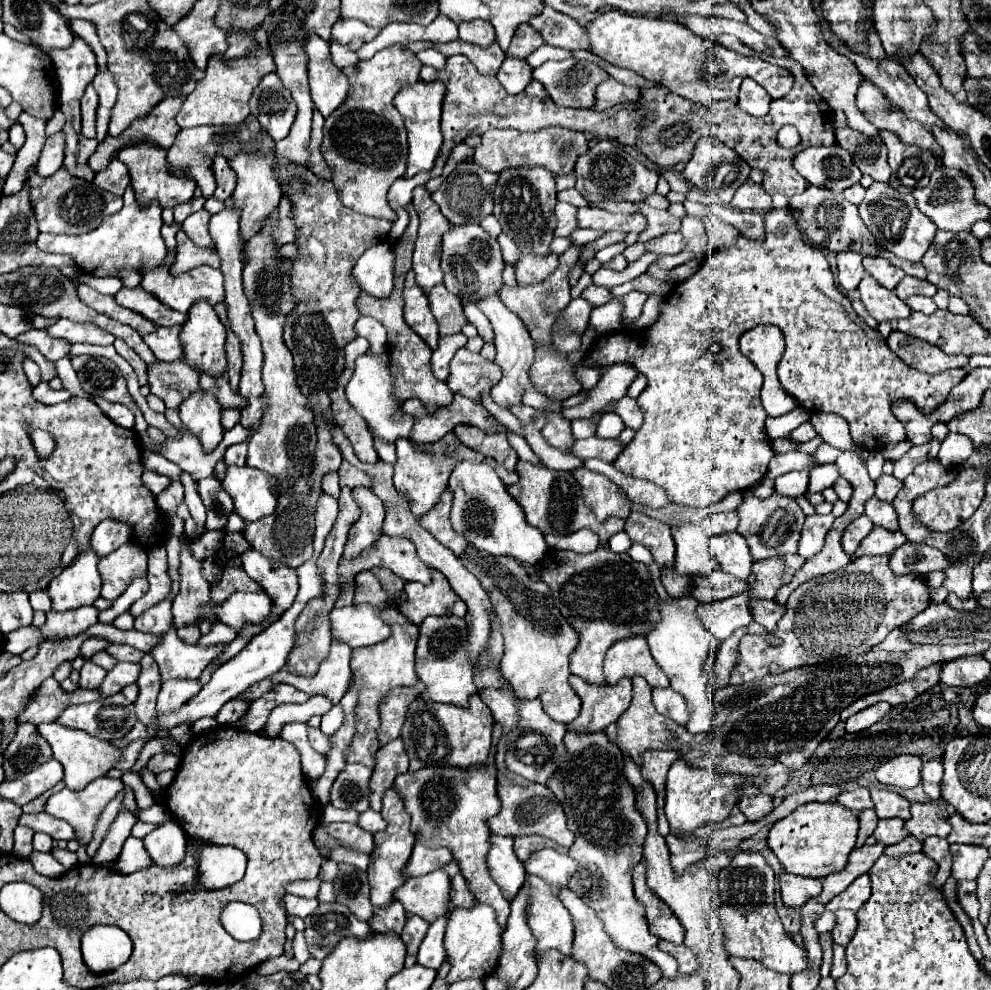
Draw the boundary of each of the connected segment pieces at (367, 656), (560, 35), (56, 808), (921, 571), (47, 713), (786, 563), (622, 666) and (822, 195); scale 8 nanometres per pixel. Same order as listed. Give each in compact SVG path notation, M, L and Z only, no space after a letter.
M386 607L384 617L392 627L392 639L386 639L384 643L376 643L370 647L354 649L352 663L350 663L354 677L360 679L362 691L360 691L360 703L356 705L356 739L352 739L348 747L348 763L362 763L370 769L374 769L376 765L374 755L380 749L380 741L378 741L380 703L392 689L414 687L418 683L418 675L414 671L414 649L418 639L418 627L408 623L404 615L400 615L400 611L396 611L394 607Z
M544 7L536 19L530 21L530 25L542 35L544 43L562 47L568 51L574 49L588 49L588 39L584 37L584 27L572 21L572 17L554 11L552 7Z
M98 777L90 781L82 791L70 791L64 787L60 793L54 793L46 801L44 811L68 821L76 831L76 839L88 845L92 841L92 831L98 815L106 803L122 791L122 787L124 783L120 779L110 777Z
M904 543L896 547L890 555L890 569L896 575L926 575L932 571L944 571L948 567L948 559L944 555L924 543Z
M48 677L38 689L36 693L30 697L28 705L24 707L24 711L18 715L18 725L22 723L32 723L32 725L40 725L40 723L50 723L56 721L60 717L60 713L70 707L72 703L92 703L100 699L98 691L88 691L88 689L76 689L72 693L64 691L60 687L60 683L52 677Z
M784 555L756 561L752 565L752 575L748 577L752 595L756 595L756 599L774 599L776 591L790 583L794 573L802 565L804 559L800 555Z
M640 637L614 643L614 647L608 649L608 655L604 661L604 673L608 675L610 685L616 685L624 677L632 679L640 675L648 681L652 689L670 687L668 677L650 655L646 639L640 639Z
M808 185L808 189L802 195L794 195L790 199L790 211L800 227L800 231L808 237L808 241L812 241L814 245L818 245L820 249L828 249L834 253L840 251L856 251L860 255L872 255L872 257L888 257L892 259L892 263L900 269L904 269L908 275L918 277L918 279L926 279L926 271L922 267L922 263L910 263L910 261L902 261L892 253L882 251L882 247L878 247L874 235L868 231L868 227L864 225L864 221L858 215L858 207L852 205L850 201L844 199L842 193L832 193L830 189L818 187L818 185Z

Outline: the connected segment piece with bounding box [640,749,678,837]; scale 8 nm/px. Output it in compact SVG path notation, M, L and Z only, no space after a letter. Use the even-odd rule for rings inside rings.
M672 749L666 751L646 751L644 755L644 763L642 763L642 771L644 771L644 779L654 787L656 797L658 797L658 829L660 835L666 837L668 831L668 821L664 815L664 775L668 771L668 767L672 765L672 761L676 761L678 755Z

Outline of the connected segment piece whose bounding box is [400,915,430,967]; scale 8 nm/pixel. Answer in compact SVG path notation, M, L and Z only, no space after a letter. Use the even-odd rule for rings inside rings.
M408 915L408 921L406 921L406 927L400 935L400 939L404 941L408 953L406 953L406 967L412 967L416 963L416 953L418 953L418 947L428 931L430 923L424 921L422 917L418 915Z

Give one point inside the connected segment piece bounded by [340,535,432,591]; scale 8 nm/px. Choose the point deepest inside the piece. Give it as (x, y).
(396, 554)

